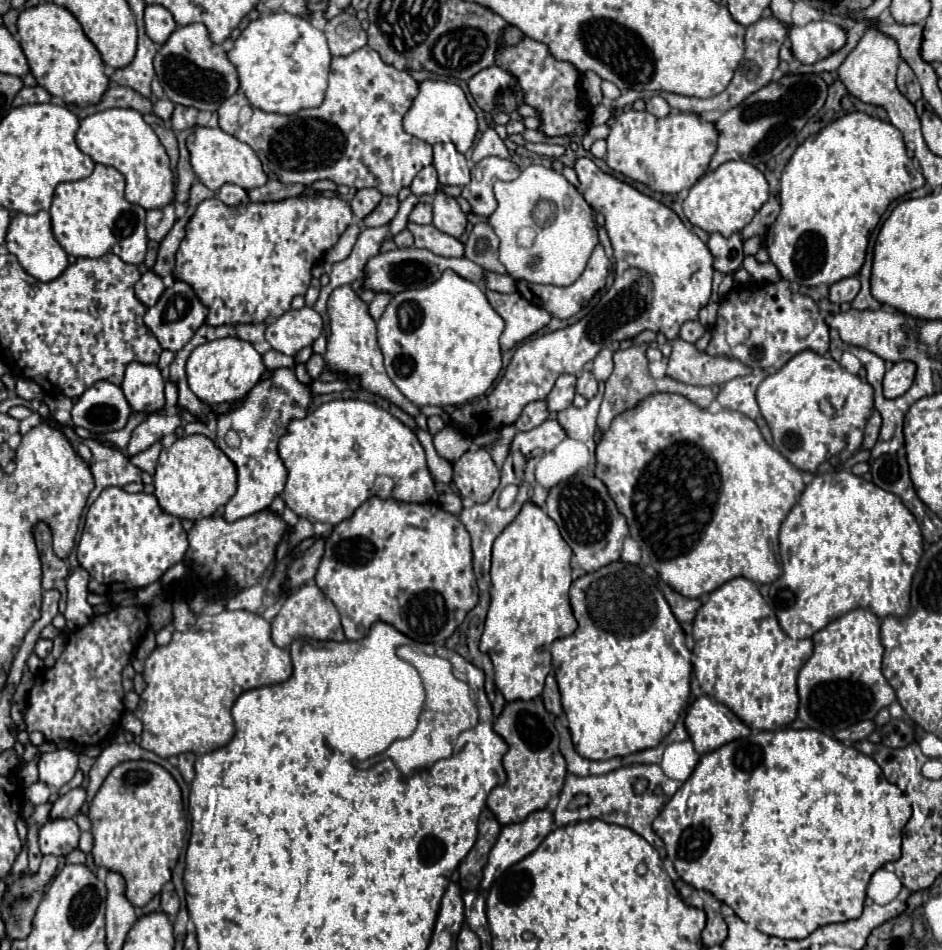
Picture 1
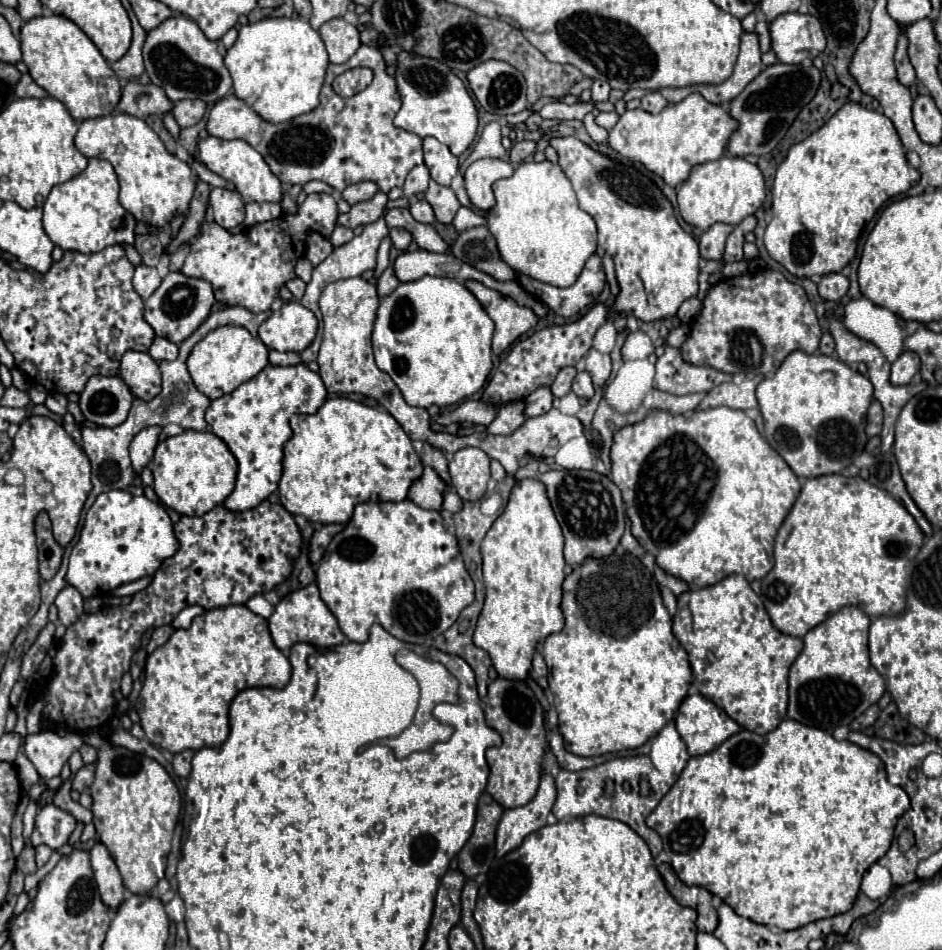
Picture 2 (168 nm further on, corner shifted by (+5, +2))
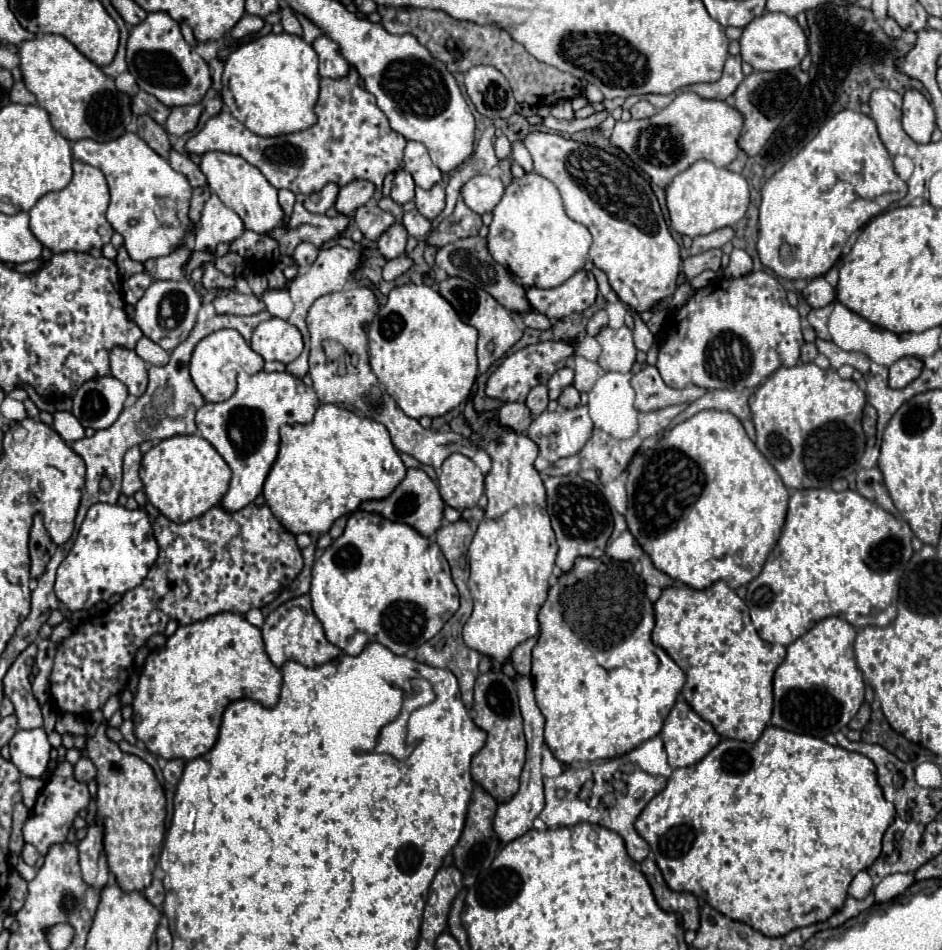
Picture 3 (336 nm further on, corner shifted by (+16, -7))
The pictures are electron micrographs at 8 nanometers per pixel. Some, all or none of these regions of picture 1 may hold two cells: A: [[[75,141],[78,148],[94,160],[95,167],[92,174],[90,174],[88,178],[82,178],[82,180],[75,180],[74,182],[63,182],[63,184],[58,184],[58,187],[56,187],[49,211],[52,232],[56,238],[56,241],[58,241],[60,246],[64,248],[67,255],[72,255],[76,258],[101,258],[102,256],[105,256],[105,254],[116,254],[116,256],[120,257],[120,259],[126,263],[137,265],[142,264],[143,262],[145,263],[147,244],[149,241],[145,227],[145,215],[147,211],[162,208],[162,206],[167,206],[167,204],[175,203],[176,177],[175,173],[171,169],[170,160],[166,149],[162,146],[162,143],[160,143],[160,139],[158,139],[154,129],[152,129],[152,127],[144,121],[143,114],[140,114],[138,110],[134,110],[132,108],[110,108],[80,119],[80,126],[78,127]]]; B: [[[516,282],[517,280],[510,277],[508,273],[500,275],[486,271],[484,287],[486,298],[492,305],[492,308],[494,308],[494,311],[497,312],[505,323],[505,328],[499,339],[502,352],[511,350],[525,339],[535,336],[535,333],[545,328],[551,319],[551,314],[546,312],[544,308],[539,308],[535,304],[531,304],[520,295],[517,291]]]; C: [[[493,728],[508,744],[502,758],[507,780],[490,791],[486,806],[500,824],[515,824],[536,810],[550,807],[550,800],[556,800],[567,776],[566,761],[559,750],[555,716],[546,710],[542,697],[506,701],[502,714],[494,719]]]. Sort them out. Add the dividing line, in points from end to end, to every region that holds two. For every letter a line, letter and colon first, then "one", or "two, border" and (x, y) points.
A: two, border (95, 163), (104, 163), (115, 167), (123, 176), (124, 196), (132, 203), (147, 210)
B: two, border (485, 289), (500, 292), (517, 291)
C: one

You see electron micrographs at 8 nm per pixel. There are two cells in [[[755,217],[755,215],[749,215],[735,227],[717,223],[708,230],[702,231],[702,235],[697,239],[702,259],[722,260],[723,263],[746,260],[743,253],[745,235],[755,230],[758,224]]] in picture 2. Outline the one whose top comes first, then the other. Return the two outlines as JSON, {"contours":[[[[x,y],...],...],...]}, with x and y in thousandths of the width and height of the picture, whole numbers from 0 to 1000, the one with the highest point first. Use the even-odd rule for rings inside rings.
{"contours":[[[[795,226],[789,231],[785,237],[778,239],[778,243],[772,249],[772,255],[769,262],[768,277],[787,276],[791,273],[789,260],[792,256],[791,247],[795,243],[801,242],[804,238],[804,229],[801,226]]],[[[766,235],[757,236],[752,242],[745,243],[745,247],[740,252],[745,273],[768,274],[772,249],[776,243],[778,238]]]]}

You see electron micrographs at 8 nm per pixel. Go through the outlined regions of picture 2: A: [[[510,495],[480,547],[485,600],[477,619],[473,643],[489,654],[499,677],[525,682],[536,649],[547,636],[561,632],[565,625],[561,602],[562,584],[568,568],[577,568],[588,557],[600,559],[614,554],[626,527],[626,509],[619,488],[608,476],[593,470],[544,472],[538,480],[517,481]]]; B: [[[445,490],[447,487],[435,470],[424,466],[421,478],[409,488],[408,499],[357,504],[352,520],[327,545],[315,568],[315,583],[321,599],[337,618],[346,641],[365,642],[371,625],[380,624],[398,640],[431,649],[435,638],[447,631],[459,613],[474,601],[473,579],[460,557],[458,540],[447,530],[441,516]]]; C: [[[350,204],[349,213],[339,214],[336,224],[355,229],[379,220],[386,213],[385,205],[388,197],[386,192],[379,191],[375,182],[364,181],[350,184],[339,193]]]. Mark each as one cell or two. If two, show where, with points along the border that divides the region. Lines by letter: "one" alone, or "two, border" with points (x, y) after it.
A: two, border (537, 481), (543, 485), (546, 498), (560, 526), (563, 537), (563, 559), (567, 568)
B: two, border (408, 499), (423, 508), (440, 511)
C: two, border (378, 191), (368, 199), (359, 201), (351, 206)

